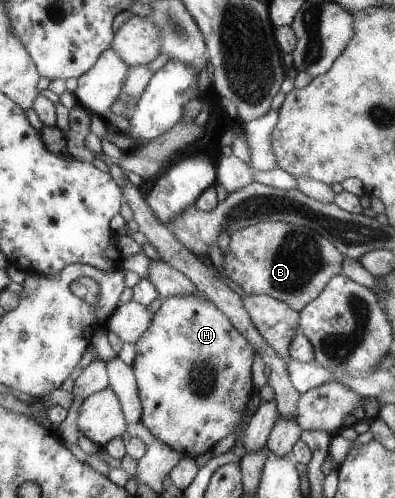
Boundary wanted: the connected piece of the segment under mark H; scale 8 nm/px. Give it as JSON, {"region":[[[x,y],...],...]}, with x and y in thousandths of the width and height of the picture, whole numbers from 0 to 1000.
{"region":[[[522,590],[415,600],[380,657],[349,679],[342,695],[344,719],[332,735],[359,815],[357,847],[395,884],[456,908],[463,918],[496,924],[499,916],[537,906],[562,880],[575,880],[603,859],[633,803],[633,787],[646,783],[633,743],[643,699],[587,655],[572,631],[522,598]]]}

